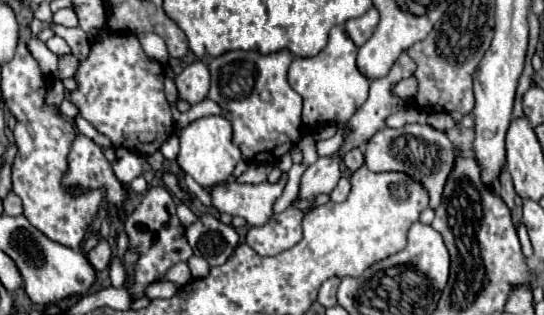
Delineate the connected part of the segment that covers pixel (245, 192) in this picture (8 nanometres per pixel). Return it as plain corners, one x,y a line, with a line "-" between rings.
287,175
279,183
259,183
259,185
241,185
235,179
227,179
211,187
211,207
219,213
239,215
247,219
249,225
265,225
273,215
273,203
283,193

